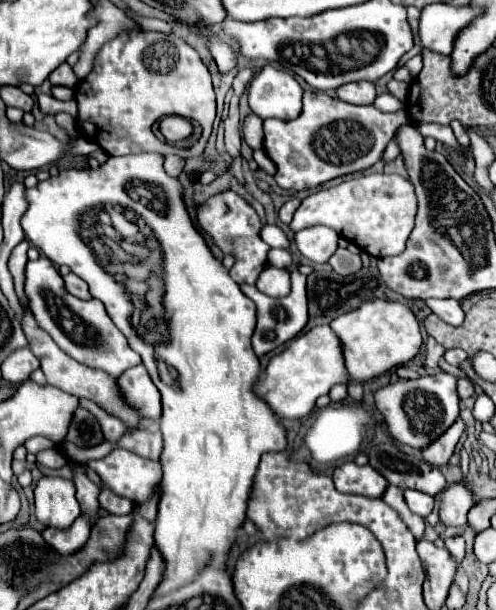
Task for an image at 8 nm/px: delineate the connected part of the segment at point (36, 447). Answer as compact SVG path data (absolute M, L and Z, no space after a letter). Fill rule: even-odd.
M36 436L36 438L28 438L28 440L24 442L24 446L26 446L26 450L28 450L28 452L38 454L40 450L54 448L56 444L52 444L52 440L48 440L48 438L44 438L44 436Z

